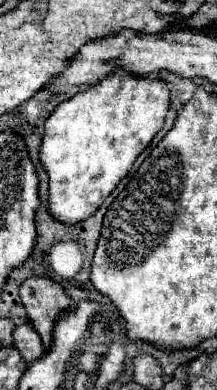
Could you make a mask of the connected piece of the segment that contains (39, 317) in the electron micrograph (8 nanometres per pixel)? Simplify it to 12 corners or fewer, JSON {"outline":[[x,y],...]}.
{"outline":[[31,277],[21,303],[47,351],[61,313],[75,303],[59,283]]}

